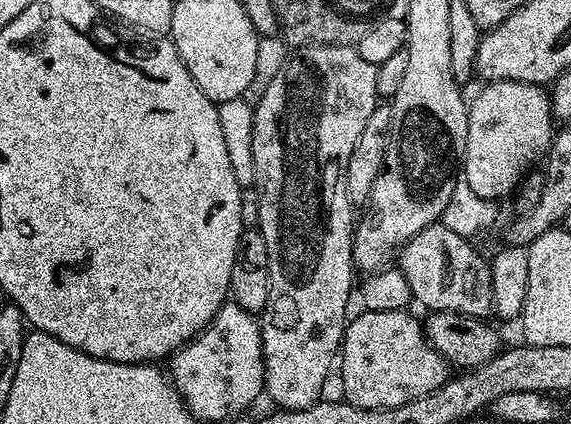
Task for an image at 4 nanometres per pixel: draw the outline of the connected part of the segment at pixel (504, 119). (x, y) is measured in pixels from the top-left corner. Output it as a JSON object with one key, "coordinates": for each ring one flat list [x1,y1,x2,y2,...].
{"coordinates":[[504,80,487,82,484,87,469,102,462,177,472,192,483,199,498,201,500,197,511,196,528,167,547,154,554,134,554,116,551,98,539,84]]}

